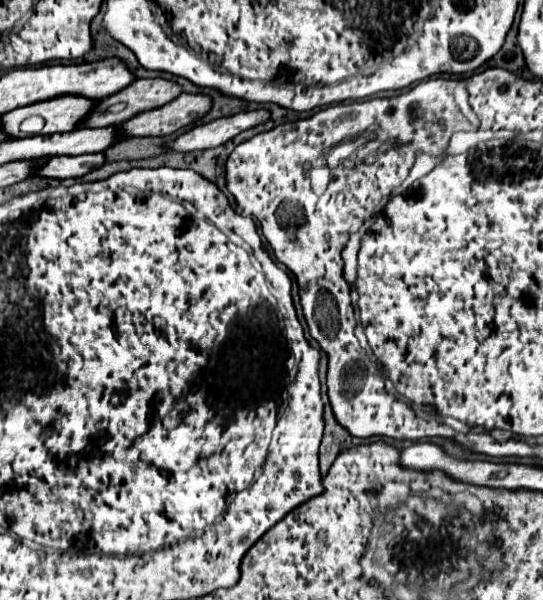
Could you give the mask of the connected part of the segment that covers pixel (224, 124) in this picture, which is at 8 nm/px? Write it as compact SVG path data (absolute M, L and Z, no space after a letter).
M257 109L257 111L241 111L231 117L215 119L211 123L199 125L183 135L179 135L175 141L169 143L171 151L203 151L203 149L213 149L229 139L233 139L237 133L263 125L271 119L271 111L267 109Z

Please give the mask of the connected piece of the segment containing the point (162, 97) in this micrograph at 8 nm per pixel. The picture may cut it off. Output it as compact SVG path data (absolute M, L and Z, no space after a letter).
M137 79L119 93L105 97L97 109L81 123L81 127L107 127L127 121L147 109L157 109L183 93L183 87L167 79Z

